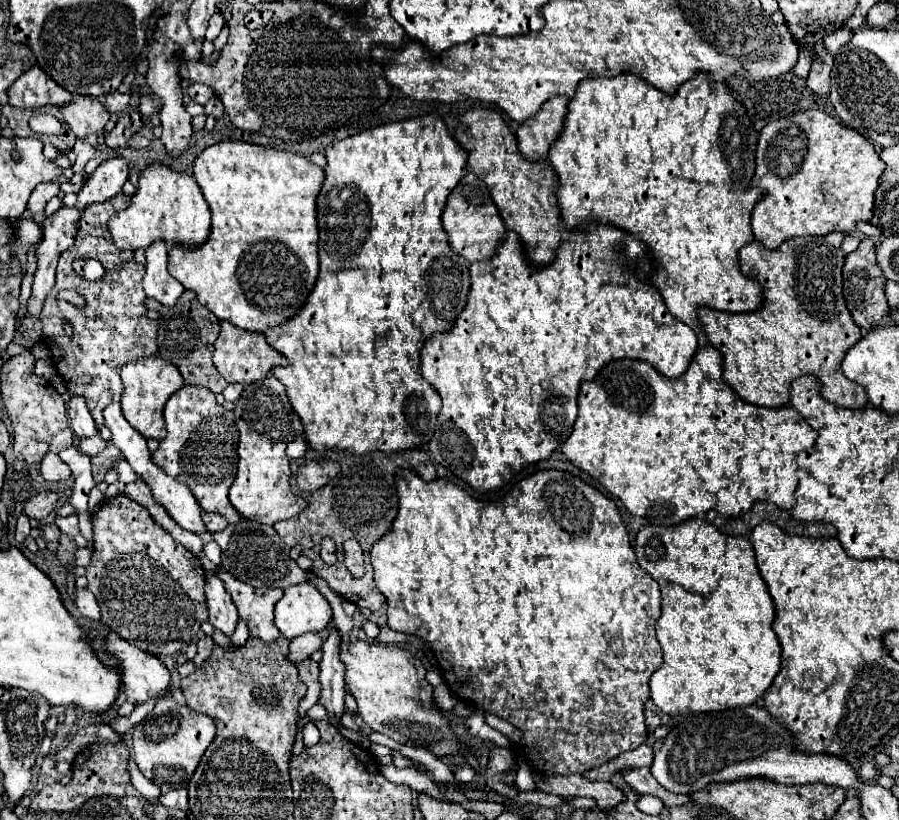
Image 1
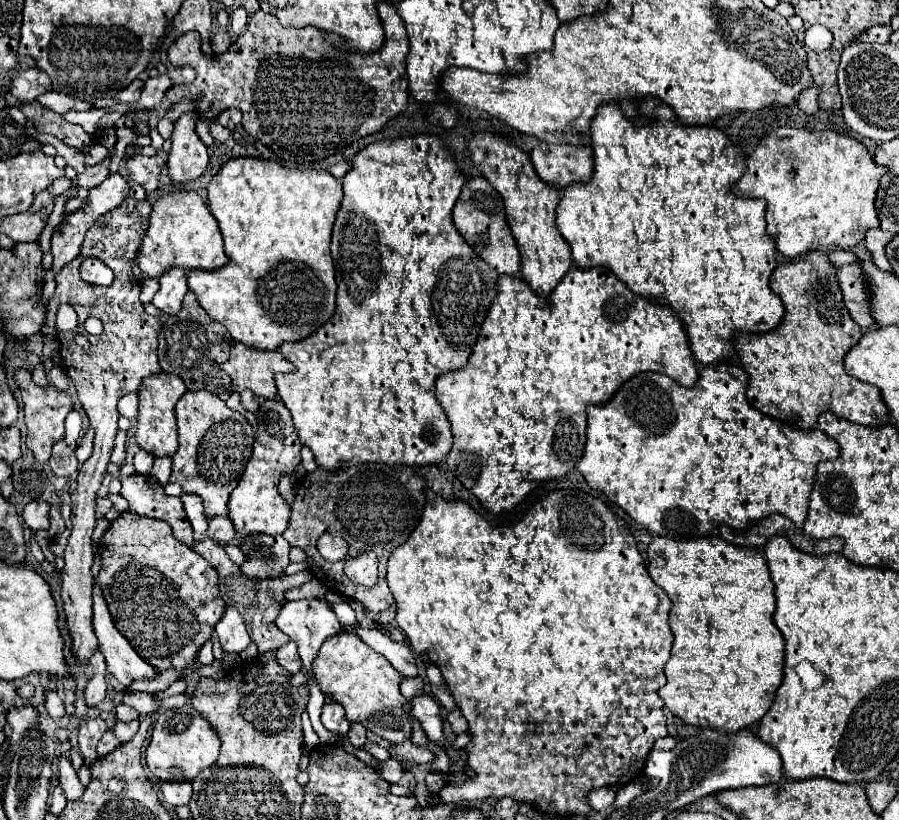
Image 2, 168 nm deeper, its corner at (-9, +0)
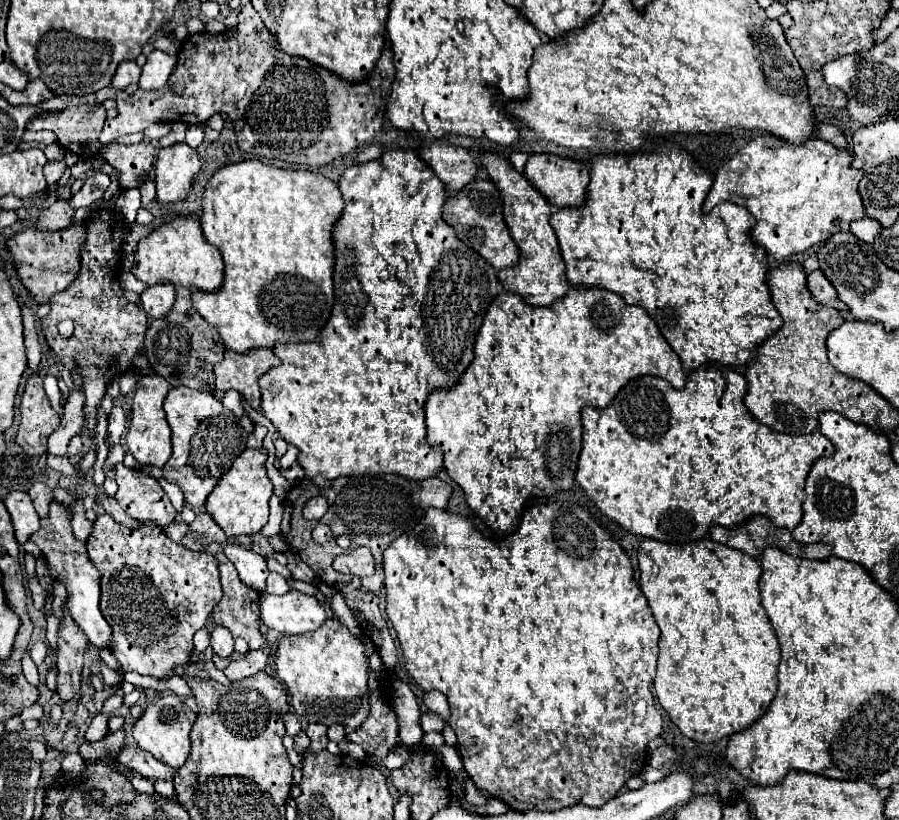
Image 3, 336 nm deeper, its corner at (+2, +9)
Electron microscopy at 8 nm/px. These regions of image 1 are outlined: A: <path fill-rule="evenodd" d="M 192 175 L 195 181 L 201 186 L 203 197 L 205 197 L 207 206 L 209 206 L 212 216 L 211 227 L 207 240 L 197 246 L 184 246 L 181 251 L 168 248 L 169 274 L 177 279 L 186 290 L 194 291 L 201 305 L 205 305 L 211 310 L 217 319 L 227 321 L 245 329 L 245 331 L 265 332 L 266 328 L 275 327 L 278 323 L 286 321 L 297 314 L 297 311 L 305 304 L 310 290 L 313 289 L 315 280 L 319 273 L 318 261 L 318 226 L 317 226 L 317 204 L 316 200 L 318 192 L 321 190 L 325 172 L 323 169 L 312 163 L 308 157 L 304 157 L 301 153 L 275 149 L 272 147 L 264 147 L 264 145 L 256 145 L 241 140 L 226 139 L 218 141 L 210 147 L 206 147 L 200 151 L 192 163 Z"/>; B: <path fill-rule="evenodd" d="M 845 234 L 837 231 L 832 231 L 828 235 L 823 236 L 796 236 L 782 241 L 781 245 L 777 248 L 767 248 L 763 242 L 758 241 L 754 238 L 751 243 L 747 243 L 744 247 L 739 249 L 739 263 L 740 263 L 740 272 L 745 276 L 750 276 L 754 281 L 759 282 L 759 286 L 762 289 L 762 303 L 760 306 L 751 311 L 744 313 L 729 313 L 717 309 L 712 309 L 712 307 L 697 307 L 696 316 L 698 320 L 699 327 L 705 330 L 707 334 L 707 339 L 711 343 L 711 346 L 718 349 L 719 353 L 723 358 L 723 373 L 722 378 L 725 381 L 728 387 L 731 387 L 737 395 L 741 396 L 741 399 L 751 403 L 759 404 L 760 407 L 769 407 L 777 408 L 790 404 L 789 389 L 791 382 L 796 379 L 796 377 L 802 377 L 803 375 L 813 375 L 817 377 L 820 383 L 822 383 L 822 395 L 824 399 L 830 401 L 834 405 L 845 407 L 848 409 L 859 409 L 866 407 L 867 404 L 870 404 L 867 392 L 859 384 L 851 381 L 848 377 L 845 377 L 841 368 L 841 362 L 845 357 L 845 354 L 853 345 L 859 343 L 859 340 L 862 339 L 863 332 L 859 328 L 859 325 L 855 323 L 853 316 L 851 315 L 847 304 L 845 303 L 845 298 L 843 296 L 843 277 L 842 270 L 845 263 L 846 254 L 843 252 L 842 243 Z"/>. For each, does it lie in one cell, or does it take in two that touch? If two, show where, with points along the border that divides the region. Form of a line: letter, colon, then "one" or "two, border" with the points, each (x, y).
A: one
B: one

